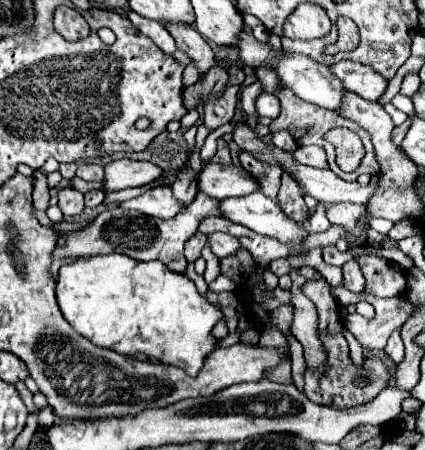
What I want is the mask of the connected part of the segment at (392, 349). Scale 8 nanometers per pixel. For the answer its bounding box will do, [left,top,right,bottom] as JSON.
[384,331,404,363]

